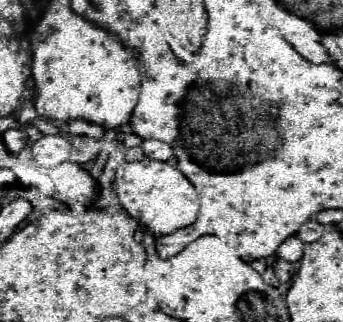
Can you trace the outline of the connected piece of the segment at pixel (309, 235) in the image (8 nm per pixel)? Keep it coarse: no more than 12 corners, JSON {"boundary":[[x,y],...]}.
{"boundary":[[316,221],[298,229],[296,239],[314,243],[324,229]]}

